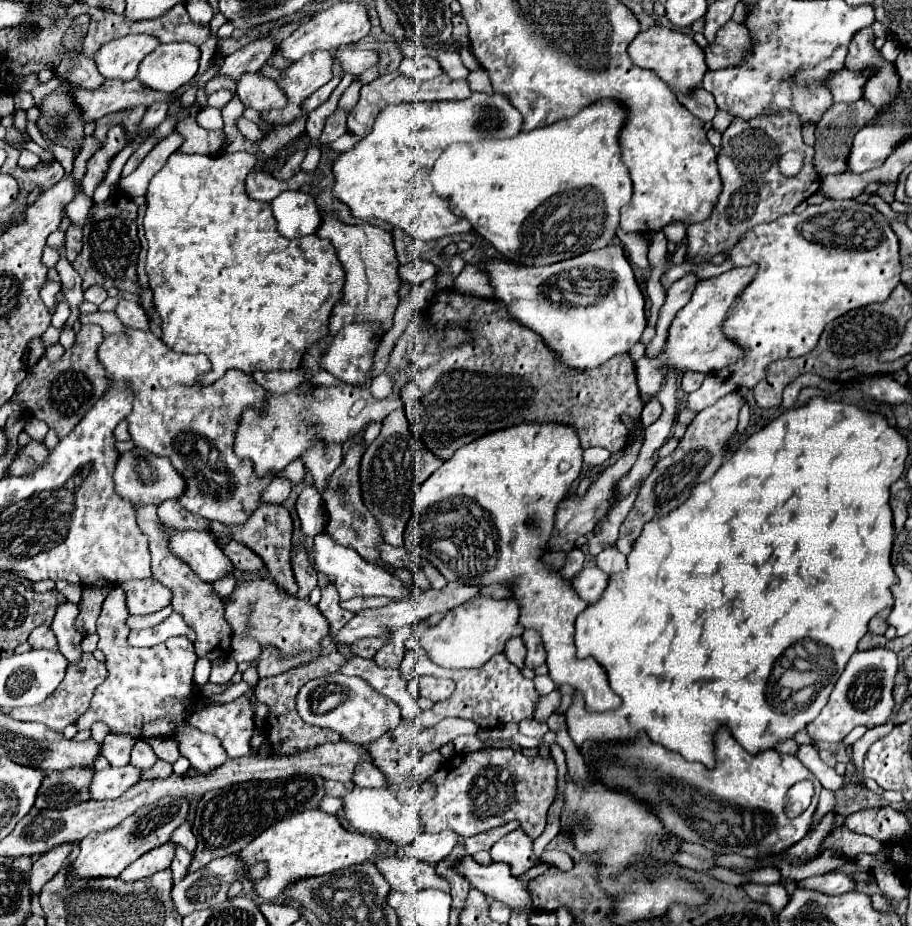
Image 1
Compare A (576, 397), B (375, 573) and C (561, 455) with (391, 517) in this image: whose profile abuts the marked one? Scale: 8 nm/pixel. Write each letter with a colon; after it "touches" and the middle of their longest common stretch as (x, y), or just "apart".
A: touches (419, 437)
B: apart
C: touches (429, 476)

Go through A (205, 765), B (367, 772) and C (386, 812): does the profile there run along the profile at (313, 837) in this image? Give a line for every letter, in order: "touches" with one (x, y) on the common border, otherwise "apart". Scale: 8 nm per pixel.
A: apart
B: apart
C: touches (365, 834)

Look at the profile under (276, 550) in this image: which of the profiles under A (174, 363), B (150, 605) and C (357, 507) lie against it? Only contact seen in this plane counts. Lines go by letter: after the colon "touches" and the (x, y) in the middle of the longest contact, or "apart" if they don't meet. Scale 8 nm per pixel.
A: touches (235, 524)
B: apart
C: apart

